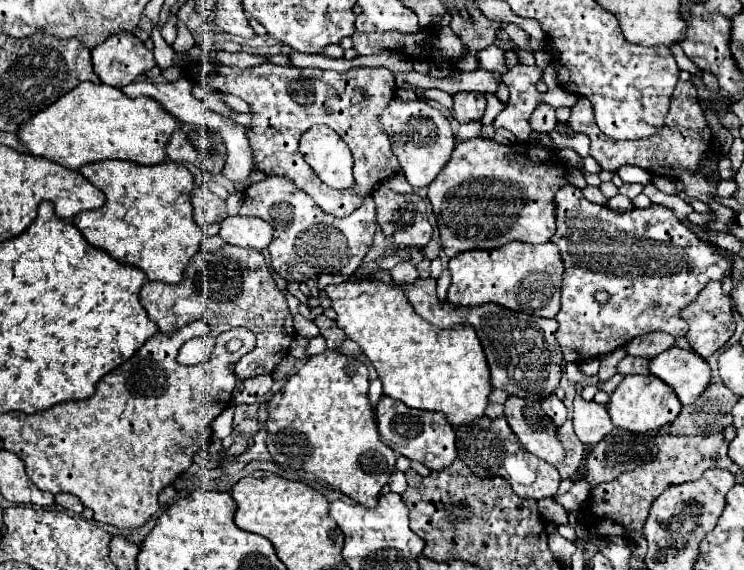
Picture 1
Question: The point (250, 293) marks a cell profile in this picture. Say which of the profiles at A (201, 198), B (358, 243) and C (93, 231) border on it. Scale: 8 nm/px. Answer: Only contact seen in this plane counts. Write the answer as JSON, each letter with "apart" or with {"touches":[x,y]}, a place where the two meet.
{"A":"apart","B":{"touches":[270,267]},"C":{"touches":[181,276]}}

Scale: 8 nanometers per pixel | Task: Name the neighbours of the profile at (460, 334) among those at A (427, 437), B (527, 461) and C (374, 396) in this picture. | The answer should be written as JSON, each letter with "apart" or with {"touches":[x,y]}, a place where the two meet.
{"A":{"touches":[420,409]},"B":{"touches":[468,421]},"C":{"touches":[382,385]}}

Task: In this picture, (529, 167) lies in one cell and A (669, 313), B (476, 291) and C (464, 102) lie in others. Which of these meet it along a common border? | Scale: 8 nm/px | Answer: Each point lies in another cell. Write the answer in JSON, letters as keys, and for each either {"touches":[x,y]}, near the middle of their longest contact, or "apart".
{"A":{"touches":[553,210]},"B":{"touches":[501,246]},"C":"apart"}

